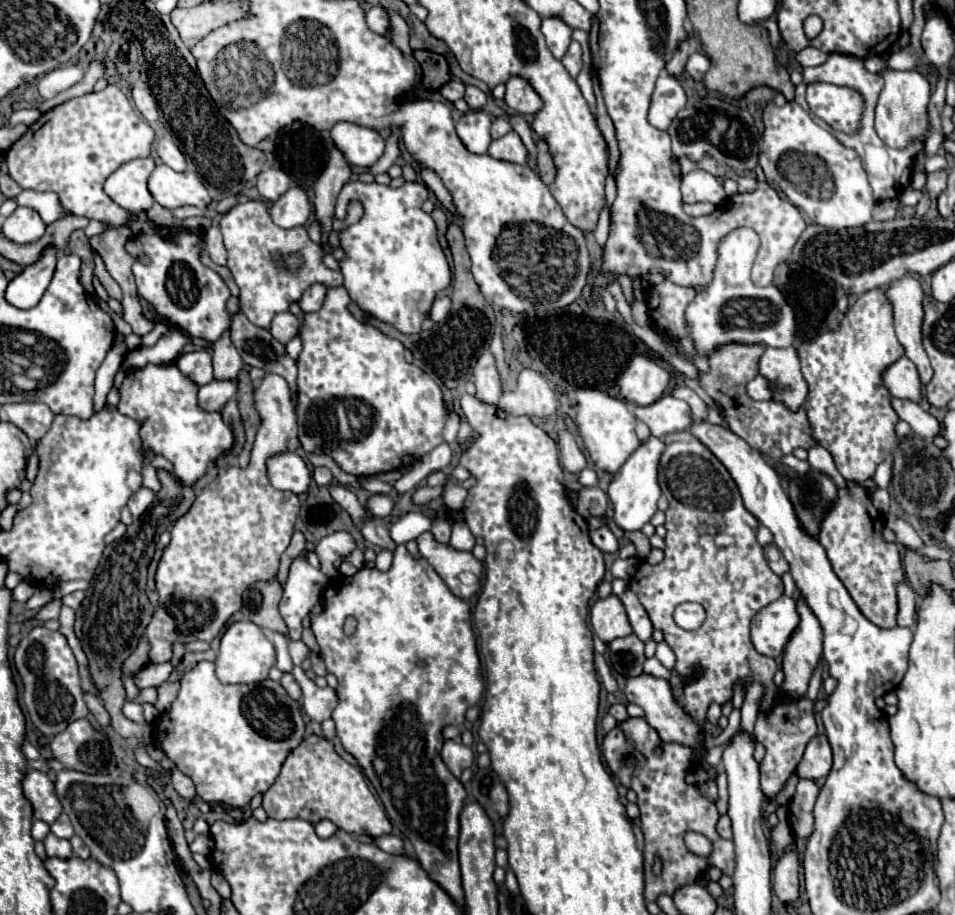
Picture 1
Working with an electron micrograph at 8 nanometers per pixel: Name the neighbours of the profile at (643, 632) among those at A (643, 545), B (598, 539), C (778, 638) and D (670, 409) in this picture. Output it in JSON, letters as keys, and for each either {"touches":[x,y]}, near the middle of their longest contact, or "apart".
{"A":"apart","B":"apart","C":"apart","D":"apart"}

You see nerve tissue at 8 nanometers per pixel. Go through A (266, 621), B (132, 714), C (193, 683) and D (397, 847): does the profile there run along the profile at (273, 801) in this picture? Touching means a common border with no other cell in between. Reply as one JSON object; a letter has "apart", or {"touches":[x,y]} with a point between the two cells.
{"A":"apart","B":"apart","C":{"touches":[283,764]},"D":{"touches":[382,835]}}

